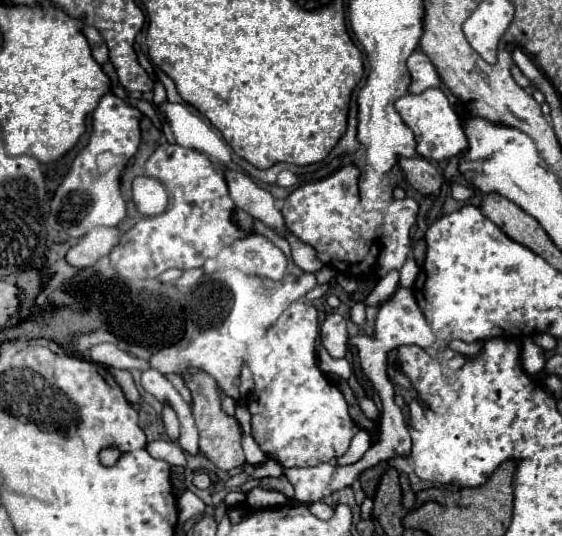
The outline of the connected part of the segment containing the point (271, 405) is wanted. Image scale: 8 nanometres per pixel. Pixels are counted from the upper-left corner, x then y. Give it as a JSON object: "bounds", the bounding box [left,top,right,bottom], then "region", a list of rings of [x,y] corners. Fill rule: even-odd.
{"bounds":[247,301,359,467],"region":[[[295,301],[289,309],[267,329],[267,333],[249,347],[247,365],[253,373],[255,389],[247,399],[251,411],[253,437],[257,437],[259,447],[265,455],[271,455],[283,467],[313,467],[325,461],[333,461],[349,449],[353,435],[359,431],[355,421],[347,411],[345,397],[337,387],[333,387],[315,359],[315,341],[319,335],[319,315],[309,303]]]}

